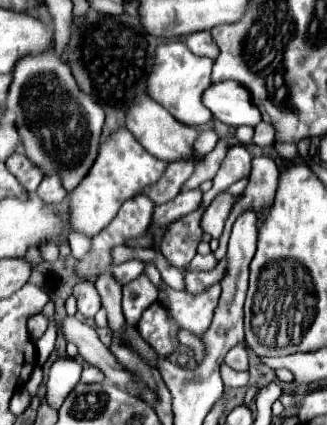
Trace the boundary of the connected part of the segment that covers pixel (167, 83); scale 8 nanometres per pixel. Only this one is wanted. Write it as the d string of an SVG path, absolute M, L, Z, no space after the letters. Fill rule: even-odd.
M182 40L162 44L156 50L156 62L148 76L148 96L152 96L158 104L162 104L182 124L190 126L206 124L212 118L212 112L202 104L202 94L212 84L210 72L212 72L212 60L192 54Z

